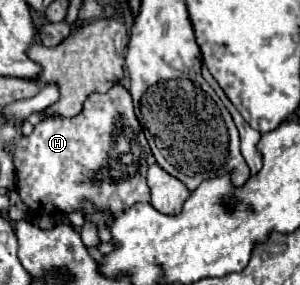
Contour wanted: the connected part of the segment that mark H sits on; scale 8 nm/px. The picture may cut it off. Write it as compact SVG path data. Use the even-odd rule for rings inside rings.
M116 84L106 94L88 96L78 116L48 118L34 126L34 132L28 136L28 186L16 186L16 192L32 214L80 212L86 220L82 230L84 244L98 246L98 228L84 210L84 202L112 216L136 202L150 202L146 184L150 164L154 164L154 156L134 116L130 92ZM96 174L98 182L94 182Z

